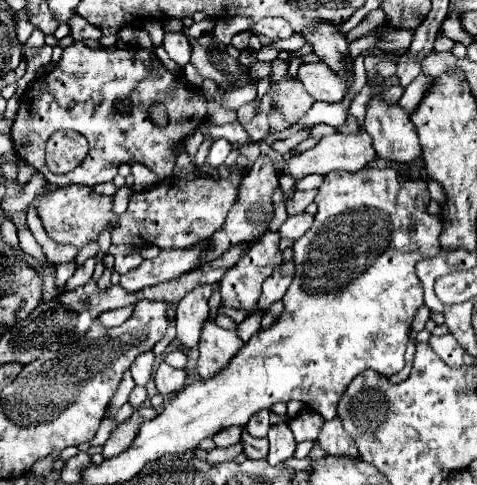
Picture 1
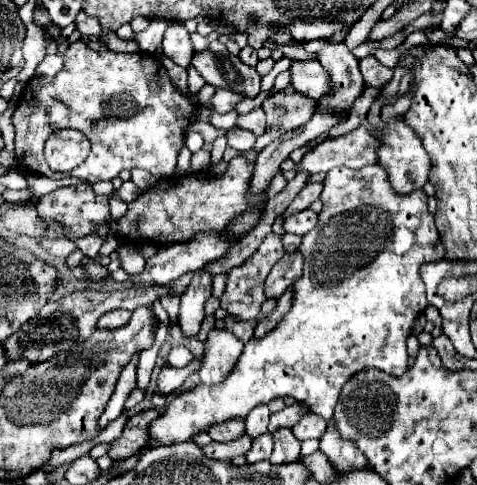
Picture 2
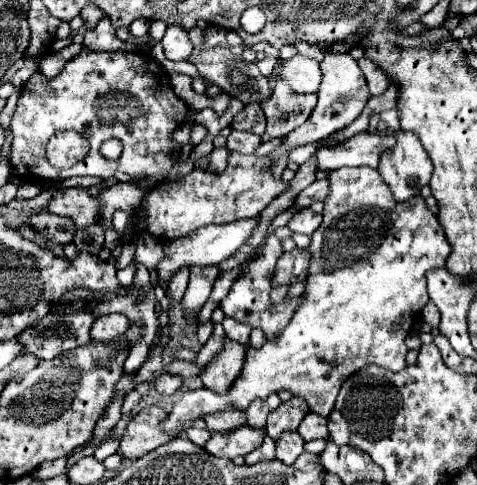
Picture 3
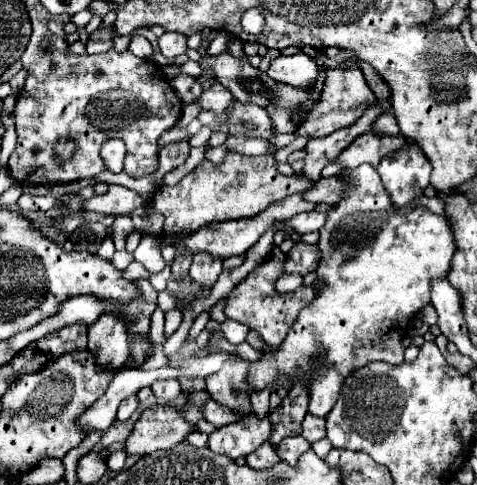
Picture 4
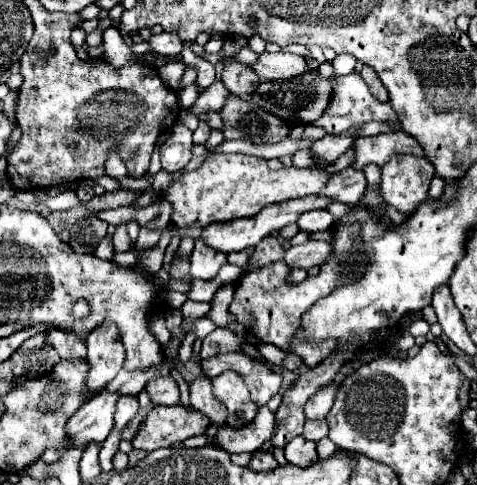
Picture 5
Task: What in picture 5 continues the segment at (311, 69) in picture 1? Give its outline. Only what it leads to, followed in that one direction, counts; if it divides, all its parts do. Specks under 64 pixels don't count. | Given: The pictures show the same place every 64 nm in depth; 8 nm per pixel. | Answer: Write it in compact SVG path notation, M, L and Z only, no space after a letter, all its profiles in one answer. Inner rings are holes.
M264 52L252 66L252 70L258 76L264 76L266 80L292 80L296 76L302 76L304 72L310 72L310 66L306 64L306 58L298 54Z

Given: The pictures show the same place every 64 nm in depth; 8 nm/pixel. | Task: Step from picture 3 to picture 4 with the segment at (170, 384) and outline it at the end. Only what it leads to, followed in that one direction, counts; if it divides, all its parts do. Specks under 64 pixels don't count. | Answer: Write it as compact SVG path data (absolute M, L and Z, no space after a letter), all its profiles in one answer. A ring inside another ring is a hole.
M158 380L158 382L154 382L150 388L152 388L154 396L156 396L160 402L166 402L166 404L172 404L172 402L180 396L180 392L182 392L178 380Z

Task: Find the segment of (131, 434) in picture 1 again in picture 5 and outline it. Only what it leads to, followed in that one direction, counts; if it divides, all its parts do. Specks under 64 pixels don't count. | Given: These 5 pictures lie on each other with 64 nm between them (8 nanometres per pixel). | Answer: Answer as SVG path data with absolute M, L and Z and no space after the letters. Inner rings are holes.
M182 404L154 406L132 438L132 446L146 452L168 448L184 442L190 436L204 434L208 424L210 420L204 414L184 408Z

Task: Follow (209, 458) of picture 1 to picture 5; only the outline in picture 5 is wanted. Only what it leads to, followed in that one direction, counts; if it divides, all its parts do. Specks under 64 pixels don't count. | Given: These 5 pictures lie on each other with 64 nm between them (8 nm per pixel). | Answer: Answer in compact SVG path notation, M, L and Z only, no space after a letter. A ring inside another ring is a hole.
M264 406L258 410L256 418L252 424L244 428L232 428L232 426L222 426L216 436L214 444L230 454L242 454L242 452L256 452L262 448L264 442L270 440L274 432L274 414Z

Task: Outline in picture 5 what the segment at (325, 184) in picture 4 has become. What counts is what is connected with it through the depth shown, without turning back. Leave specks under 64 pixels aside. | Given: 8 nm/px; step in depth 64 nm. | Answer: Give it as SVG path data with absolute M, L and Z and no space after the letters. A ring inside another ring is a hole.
M344 168L330 176L328 184L324 186L324 192L320 196L326 196L334 202L344 202L344 204L356 204L366 190L364 174L354 168Z

